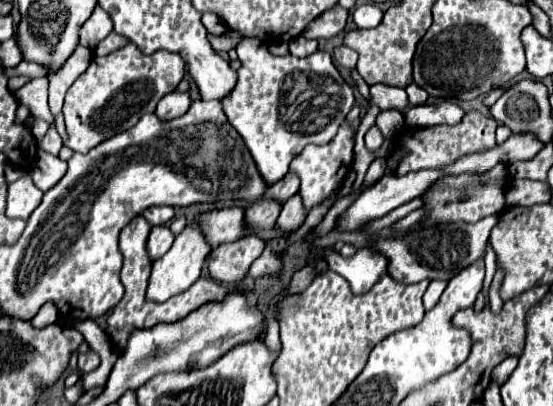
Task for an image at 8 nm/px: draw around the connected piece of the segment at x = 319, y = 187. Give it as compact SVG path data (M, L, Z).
M342 124L338 134L324 146L314 146L310 144L308 148L304 148L304 152L300 156L294 158L290 170L294 170L300 176L300 196L304 200L304 208L310 210L312 206L320 204L322 200L330 198L330 196L338 196L338 188L342 186L350 166L352 166L352 158L354 158L354 132L350 130L348 124Z

